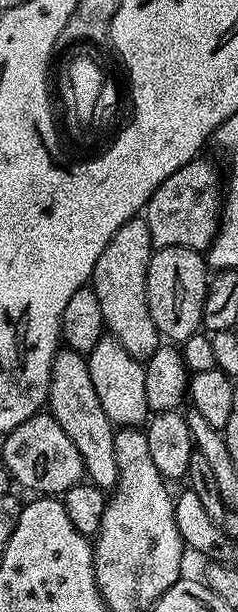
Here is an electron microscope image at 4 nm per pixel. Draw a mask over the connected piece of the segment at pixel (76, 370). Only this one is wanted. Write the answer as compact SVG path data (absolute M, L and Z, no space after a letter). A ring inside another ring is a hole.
M67 347L57 352L50 371L46 409L60 424L62 431L70 435L74 447L78 447L78 455L82 455L87 480L101 491L115 489L116 481L120 478L114 451L116 429L106 411L102 411L102 403L98 403L85 354L75 353Z

